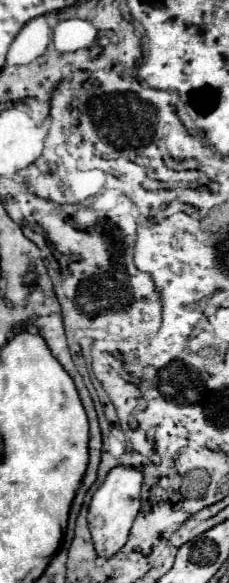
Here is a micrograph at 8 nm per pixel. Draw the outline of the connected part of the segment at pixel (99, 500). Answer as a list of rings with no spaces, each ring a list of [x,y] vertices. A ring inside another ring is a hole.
[[[114,467],[104,485],[94,493],[92,503],[90,503],[90,511],[88,511],[88,527],[92,533],[92,541],[94,541],[94,549],[98,553],[98,557],[112,557],[116,555],[116,551],[120,551],[120,547],[124,547],[124,543],[128,541],[132,523],[136,519],[136,515],[140,513],[140,489],[142,489],[142,473],[130,467]]]

